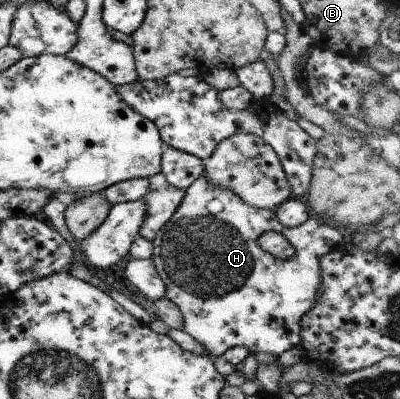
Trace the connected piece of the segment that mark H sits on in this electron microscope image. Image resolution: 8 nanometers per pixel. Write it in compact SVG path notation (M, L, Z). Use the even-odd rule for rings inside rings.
M203 172L184 190L183 198L180 205L175 209L171 218L155 233L151 251L151 262L154 264L155 270L159 278L163 281L165 287L164 297L169 299L180 312L182 323L179 330L187 333L195 342L198 342L206 352L213 358L223 354L232 346L242 346L249 353L267 352L279 356L287 350L296 349L300 341L298 332L300 329L300 318L313 306L316 300L316 293L320 286L320 258L330 250L333 250L338 244L343 242L342 234L333 226L325 224L317 216L310 215L309 218L297 227L285 228L274 215L274 209L260 209L249 206L243 202L241 198L231 192L228 188L213 187L206 179L206 172ZM267 231L273 231L282 234L285 240L293 247L294 253L287 260L275 258L269 253L263 252L262 248L257 244L257 237Z

